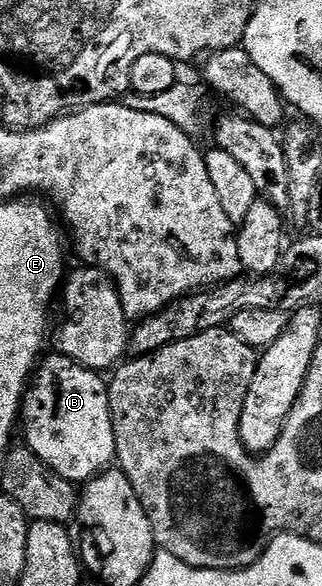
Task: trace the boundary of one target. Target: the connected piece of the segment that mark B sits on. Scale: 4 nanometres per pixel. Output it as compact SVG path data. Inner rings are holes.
M52 353L51 356L49 355L50 354L36 366L27 393L23 397L23 406L21 408L21 435L23 431L24 437L27 438L24 439L25 446L33 453L37 453L37 457L41 457L41 461L45 461L45 465L49 465L49 469L53 469L53 473L61 473L61 477L65 477L71 483L82 485L86 483L88 479L94 479L96 475L103 474L104 471L108 470L108 468L116 462L113 417L111 416L111 410L109 409L109 393L107 392L109 383L100 372L90 371L88 367L83 367L77 361L73 361L69 357L65 357L58 353Z

